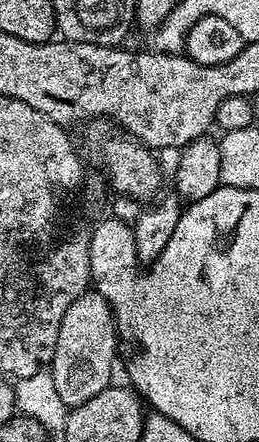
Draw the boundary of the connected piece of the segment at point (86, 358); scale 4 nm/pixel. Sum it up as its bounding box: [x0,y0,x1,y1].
[50,292,119,409]

